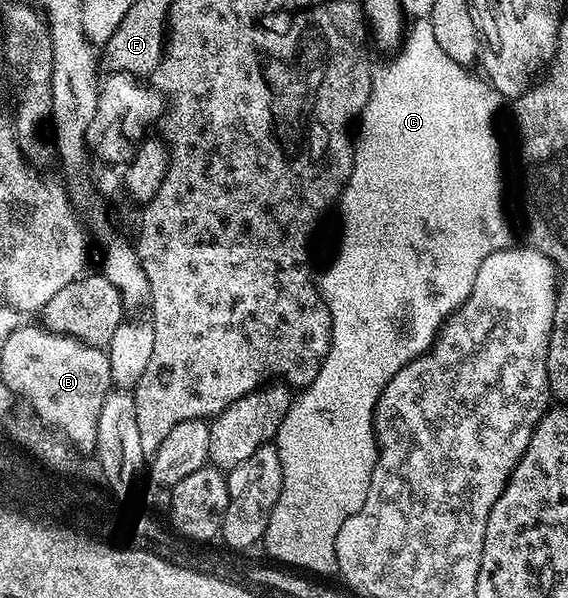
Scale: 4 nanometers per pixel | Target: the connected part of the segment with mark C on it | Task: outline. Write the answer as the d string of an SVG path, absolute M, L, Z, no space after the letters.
M418 20L411 26L414 27L405 31L404 41L398 52L402 54L395 56L394 63L386 62L374 70L370 99L362 109L361 125L356 130L354 167L340 199L342 235L338 238L338 251L335 252L334 259L327 264L326 271L323 274L321 271L316 278L318 290L322 293L324 304L332 316L332 340L328 356L322 361L316 380L312 380L312 384L299 393L302 394L299 398L297 395L291 401L290 410L280 424L276 439L280 464L283 465L283 488L278 502L271 508L264 522L264 545L266 544L267 552L275 558L275 563L297 568L314 576L330 573L333 575L337 571L336 538L340 528L344 520L348 520L348 516L360 512L368 496L372 472L378 459L378 440L374 437L374 409L378 398L392 380L392 376L400 372L400 368L404 368L420 355L427 354L430 347L438 341L443 324L450 319L451 314L459 310L464 300L468 300L472 284L476 284L476 272L480 272L480 264L488 260L492 252L508 250L512 245L510 222L502 215L502 154L498 151L498 134L494 131L494 117L504 105L504 99L489 81L481 77L473 78L467 67L456 64L456 60L452 60L452 56L448 56L444 48L440 48L436 36L432 36L432 24L429 20Z

